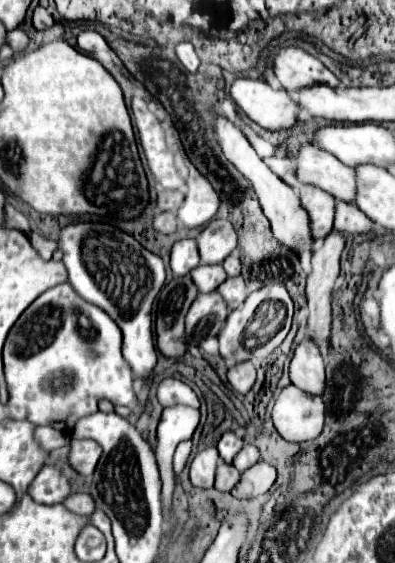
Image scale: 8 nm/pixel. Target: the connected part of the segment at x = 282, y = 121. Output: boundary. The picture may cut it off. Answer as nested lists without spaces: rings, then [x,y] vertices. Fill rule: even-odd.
[[[238,77],[230,85],[230,97],[248,119],[270,131],[288,129],[302,117],[300,107],[284,89],[276,91],[262,79]]]

